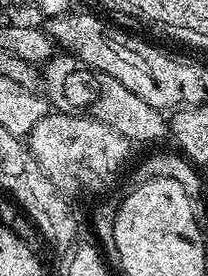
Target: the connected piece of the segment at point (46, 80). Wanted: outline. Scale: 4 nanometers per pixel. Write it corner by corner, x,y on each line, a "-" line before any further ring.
67,52
53,55
43,67
42,86
49,103
59,113
96,118
130,142
158,142
169,137
170,122
163,111
151,108
146,100
135,95
114,76
90,68
80,58

